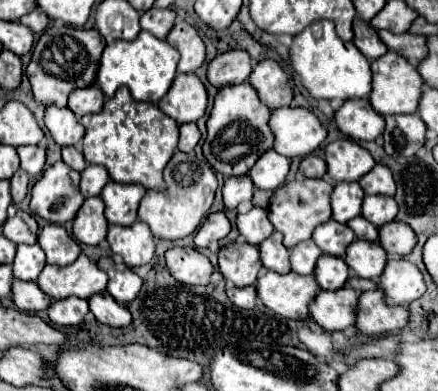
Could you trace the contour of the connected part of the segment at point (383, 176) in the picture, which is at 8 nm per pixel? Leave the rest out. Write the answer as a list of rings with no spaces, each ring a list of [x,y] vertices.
[[[375,165],[371,173],[359,179],[359,185],[363,187],[365,195],[393,195],[395,193],[395,181],[391,177],[391,171],[385,165]]]

